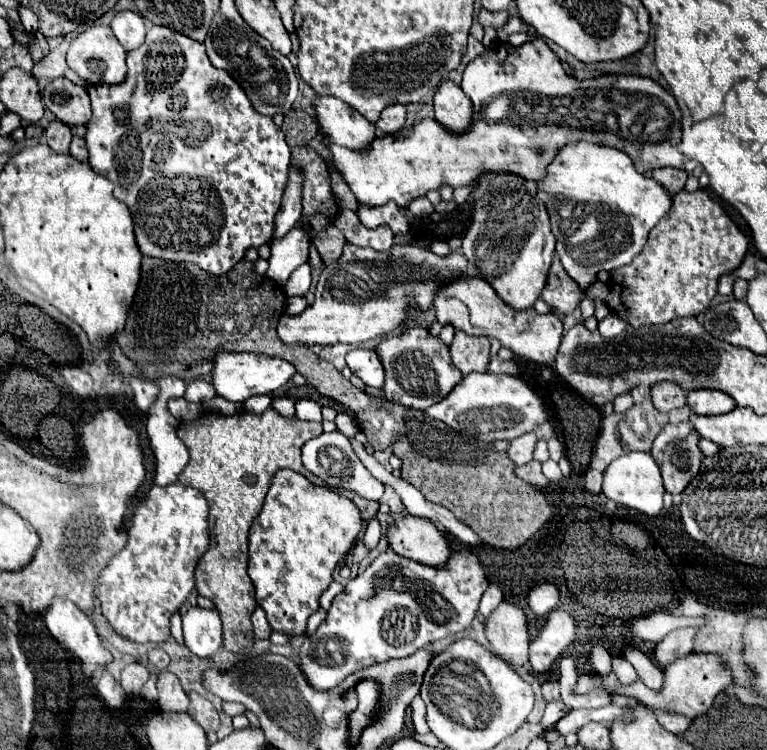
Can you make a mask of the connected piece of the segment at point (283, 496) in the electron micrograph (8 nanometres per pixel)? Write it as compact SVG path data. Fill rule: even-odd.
M279 470L275 474L263 510L255 518L249 532L249 576L255 584L257 604L265 610L273 630L289 636L305 634L307 618L319 608L321 592L331 584L339 560L357 540L361 526L363 520L359 508L345 496L339 496L329 488L315 486L305 476L291 470Z

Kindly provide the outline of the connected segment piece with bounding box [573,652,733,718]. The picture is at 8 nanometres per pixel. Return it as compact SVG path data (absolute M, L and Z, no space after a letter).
M691 652L691 654L683 656L683 658L677 658L673 664L669 664L665 668L665 686L663 686L661 692L655 692L655 690L647 688L643 682L635 682L635 684L623 688L623 686L619 686L615 674L609 674L609 676L579 676L573 692L575 694L585 694L585 692L589 692L593 688L603 686L607 690L617 690L617 692L621 692L625 696L635 696L635 698L643 700L645 704L649 704L653 708L661 708L661 710L669 710L669 712L681 712L681 714L685 714L689 718L695 718L699 714L707 712L713 706L717 694L723 688L727 688L731 682L733 682L731 670L727 668L727 662L721 656L711 654L711 652L707 652L707 654Z

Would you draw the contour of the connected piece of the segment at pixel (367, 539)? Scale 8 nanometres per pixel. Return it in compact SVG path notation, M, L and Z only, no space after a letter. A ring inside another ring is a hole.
M369 520L369 522L367 522L365 536L363 536L365 548L373 550L373 548L377 546L377 542L379 542L379 536L381 536L381 526L379 526L379 522L377 522L377 520Z

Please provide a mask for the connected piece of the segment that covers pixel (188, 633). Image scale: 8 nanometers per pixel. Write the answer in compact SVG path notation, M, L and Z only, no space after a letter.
M199 606L189 608L183 614L183 638L185 646L199 658L209 658L223 644L221 616L213 610L203 610Z

